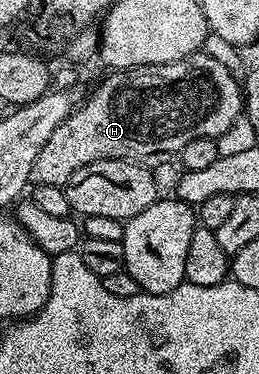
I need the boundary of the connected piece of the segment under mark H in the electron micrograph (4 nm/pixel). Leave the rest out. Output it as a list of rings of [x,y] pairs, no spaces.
[[[198,53],[196,55],[188,55],[179,61],[171,61],[167,65],[143,65],[142,67],[130,67],[128,71],[113,71],[109,76],[98,85],[93,91],[93,96],[89,100],[82,102],[73,108],[73,112],[67,117],[67,121],[63,121],[59,125],[59,129],[55,129],[55,133],[51,133],[51,137],[47,137],[47,145],[43,145],[43,149],[39,149],[39,157],[35,157],[35,165],[31,176],[32,182],[37,185],[55,185],[56,187],[64,187],[67,180],[72,177],[79,169],[83,169],[83,165],[91,165],[95,161],[103,161],[104,159],[131,159],[134,161],[150,161],[156,155],[169,155],[172,153],[180,153],[183,145],[187,145],[187,141],[195,141],[195,137],[207,137],[208,139],[218,139],[221,135],[228,132],[228,129],[235,124],[235,121],[243,113],[243,87],[237,79],[216,59],[213,55],[205,55],[206,53]]]

